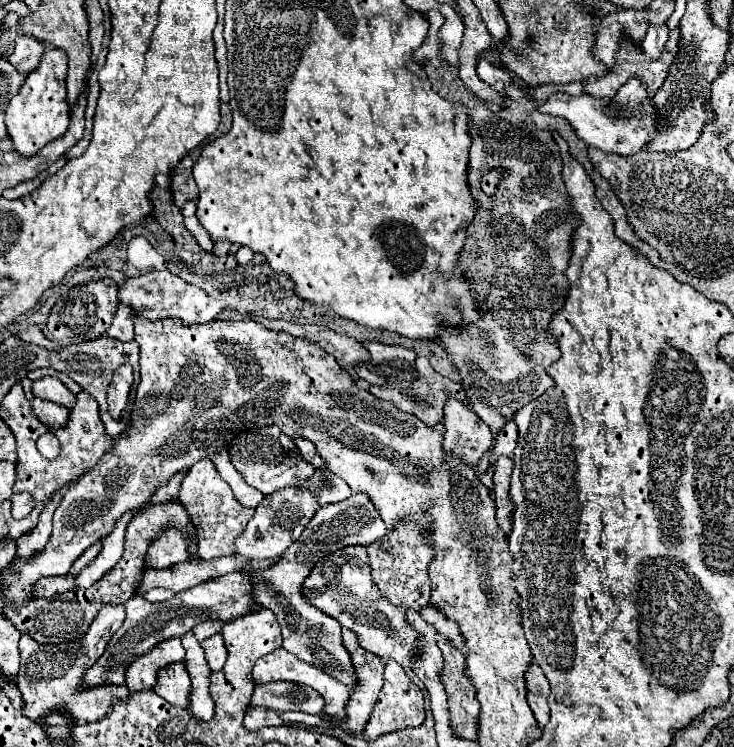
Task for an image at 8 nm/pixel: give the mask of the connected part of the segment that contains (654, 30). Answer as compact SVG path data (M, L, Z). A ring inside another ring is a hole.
M649 25L647 33L645 33L645 39L641 43L641 47L647 51L647 55L651 57L659 57L663 47L665 47L665 41L669 37L669 29L667 25Z

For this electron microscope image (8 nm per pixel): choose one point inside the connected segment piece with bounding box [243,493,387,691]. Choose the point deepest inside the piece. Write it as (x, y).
(315, 637)

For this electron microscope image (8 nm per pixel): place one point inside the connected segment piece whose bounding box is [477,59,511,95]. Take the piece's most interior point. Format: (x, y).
(487, 73)

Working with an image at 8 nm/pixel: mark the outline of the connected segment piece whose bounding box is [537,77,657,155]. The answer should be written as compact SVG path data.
M637 77L629 79L613 99L595 99L591 95L571 97L567 93L555 93L537 109L545 115L565 119L573 127L577 137L587 145L619 155L633 155L641 151L657 127L651 97L647 97L647 91Z

